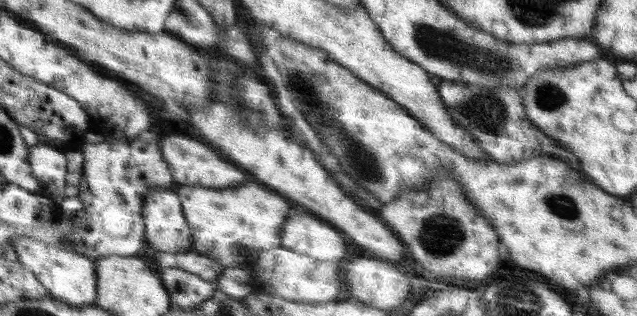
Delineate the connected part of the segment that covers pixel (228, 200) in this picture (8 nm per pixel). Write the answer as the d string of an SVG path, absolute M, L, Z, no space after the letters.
M245 183L237 187L225 187L221 189L176 185L175 192L181 200L183 215L189 228L193 229L193 250L197 254L209 257L225 267L239 267L239 250L243 247L254 250L269 250L281 247L281 233L283 233L283 223L287 221L293 207L287 202L286 197L273 195L265 189L261 189L257 183Z

